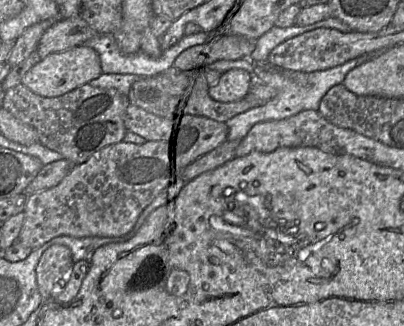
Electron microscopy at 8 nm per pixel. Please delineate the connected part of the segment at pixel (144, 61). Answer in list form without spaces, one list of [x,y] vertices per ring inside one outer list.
[[[99,34],[85,41],[83,45],[93,48],[100,59],[102,73],[134,74],[152,76],[171,66],[175,58],[185,49],[196,45],[201,40],[200,34],[184,35],[176,44],[162,49],[159,57],[149,56],[142,51],[124,54],[118,47],[113,34]]]

